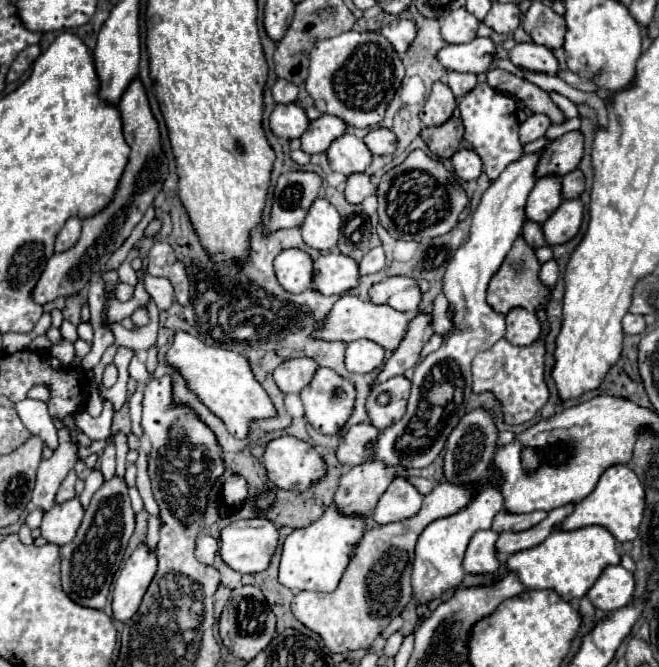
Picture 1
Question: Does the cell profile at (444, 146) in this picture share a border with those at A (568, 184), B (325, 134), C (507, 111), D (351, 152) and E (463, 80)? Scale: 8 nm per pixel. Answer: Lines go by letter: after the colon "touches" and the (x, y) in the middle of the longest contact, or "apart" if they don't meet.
A: apart
B: apart
C: touches (462, 124)
D: apart
E: apart

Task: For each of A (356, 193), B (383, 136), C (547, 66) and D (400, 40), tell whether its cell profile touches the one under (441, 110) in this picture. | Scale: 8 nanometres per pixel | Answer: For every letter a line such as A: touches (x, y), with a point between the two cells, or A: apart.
A: apart
B: apart
C: apart
D: apart

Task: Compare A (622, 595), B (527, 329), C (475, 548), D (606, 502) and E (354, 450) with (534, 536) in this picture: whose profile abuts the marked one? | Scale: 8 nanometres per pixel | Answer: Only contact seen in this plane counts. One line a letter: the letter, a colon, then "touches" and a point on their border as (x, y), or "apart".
A: apart
B: apart
C: touches (496, 551)
D: touches (566, 516)
E: apart

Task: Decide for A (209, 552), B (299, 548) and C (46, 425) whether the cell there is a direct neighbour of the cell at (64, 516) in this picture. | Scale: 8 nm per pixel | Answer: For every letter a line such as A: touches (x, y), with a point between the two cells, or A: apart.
A: apart
B: apart
C: apart

